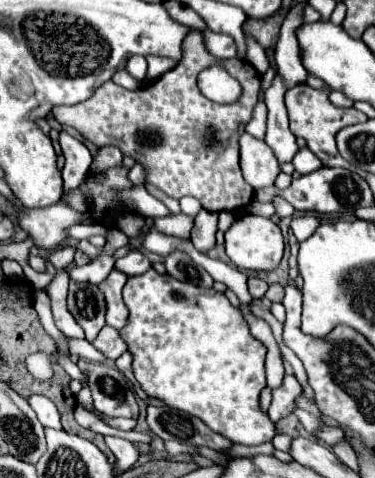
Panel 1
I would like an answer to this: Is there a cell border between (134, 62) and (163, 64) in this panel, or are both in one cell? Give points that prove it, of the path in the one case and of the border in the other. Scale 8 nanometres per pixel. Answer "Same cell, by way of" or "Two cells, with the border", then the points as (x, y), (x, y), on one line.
Two cells, with the border (144, 83), (148, 69), (146, 56)

